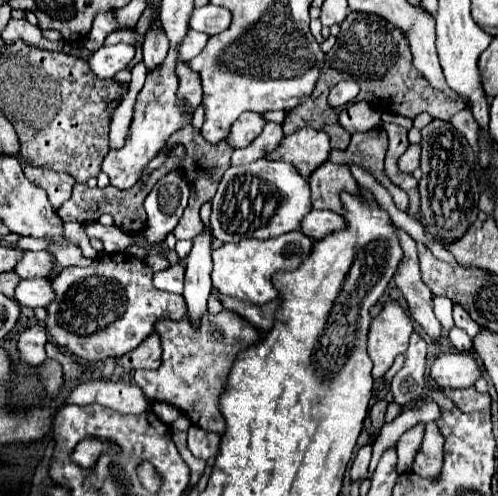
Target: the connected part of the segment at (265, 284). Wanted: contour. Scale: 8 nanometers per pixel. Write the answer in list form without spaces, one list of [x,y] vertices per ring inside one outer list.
[[[298,230],[288,232],[280,238],[268,238],[268,240],[248,238],[236,244],[222,244],[212,252],[212,260],[214,260],[212,284],[224,296],[248,300],[252,304],[270,302],[278,296],[276,288],[270,282],[270,276],[278,270],[296,270],[300,262],[310,254],[310,250],[312,250],[312,240]]]

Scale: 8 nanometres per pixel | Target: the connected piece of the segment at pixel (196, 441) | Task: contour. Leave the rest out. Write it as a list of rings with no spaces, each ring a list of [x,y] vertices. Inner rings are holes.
[[[190,426],[188,428],[188,450],[199,459],[207,461],[211,456],[219,452],[220,434],[204,432],[202,428]]]

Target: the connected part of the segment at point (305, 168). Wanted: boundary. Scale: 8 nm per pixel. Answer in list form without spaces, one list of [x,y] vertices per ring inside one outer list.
[[[304,128],[296,130],[296,134],[284,136],[284,142],[280,142],[280,146],[272,150],[272,154],[266,154],[266,158],[290,162],[300,176],[308,178],[312,170],[316,170],[320,164],[326,162],[328,154],[330,154],[328,134]]]

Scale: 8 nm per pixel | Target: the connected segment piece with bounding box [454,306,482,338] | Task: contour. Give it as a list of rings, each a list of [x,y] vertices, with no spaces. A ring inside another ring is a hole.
[[[454,306],[454,322],[458,328],[462,328],[470,338],[474,338],[474,334],[482,332],[482,328],[468,316],[466,310],[462,310],[462,306]]]

